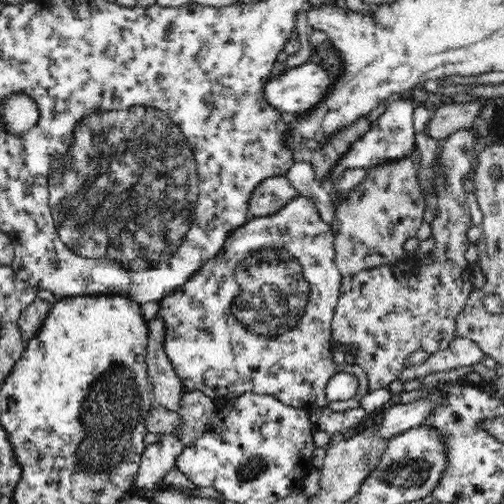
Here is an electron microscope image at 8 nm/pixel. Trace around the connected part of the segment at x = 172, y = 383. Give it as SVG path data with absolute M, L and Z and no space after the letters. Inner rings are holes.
M160 312L148 322L147 371L156 402L166 410L178 412L182 404L183 384L164 348L166 325Z

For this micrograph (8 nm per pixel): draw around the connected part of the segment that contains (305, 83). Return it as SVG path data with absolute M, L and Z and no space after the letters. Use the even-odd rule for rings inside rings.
M309 60L297 67L290 67L280 75L271 78L265 84L265 99L288 117L304 118L333 90L333 84L336 83L335 78L324 70L323 65Z

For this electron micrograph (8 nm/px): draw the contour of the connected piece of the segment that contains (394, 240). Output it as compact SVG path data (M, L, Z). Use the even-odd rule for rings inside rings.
M409 158L398 159L398 162L392 162L392 164L380 163L368 167L366 176L359 181L358 186L351 188L335 201L334 220L330 225L334 235L335 261L342 277L348 280L362 270L393 266L394 262L400 263L400 258L410 256L404 252L402 246L408 238L414 238L422 226L424 208L426 208L425 198L416 182L414 163Z

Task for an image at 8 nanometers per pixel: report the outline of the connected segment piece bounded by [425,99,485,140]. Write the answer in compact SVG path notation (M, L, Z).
M485 99L470 101L465 104L447 104L431 113L425 134L434 140L445 139L460 129L469 129L481 111Z

